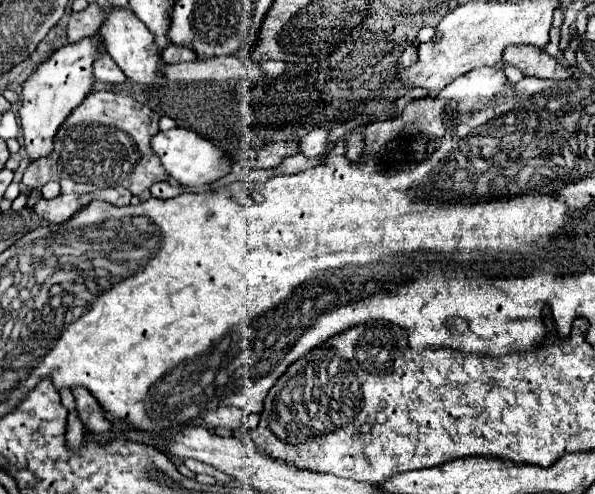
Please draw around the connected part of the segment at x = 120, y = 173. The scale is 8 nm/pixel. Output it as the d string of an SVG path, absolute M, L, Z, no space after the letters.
M90 92L86 100L68 116L54 138L54 152L48 158L32 162L22 182L28 188L40 188L50 180L76 180L84 184L96 184L98 188L124 186L140 200L150 198L150 186L154 182L168 180L168 172L160 164L160 158L150 146L150 138L160 130L160 114L148 106L116 94L116 92Z

